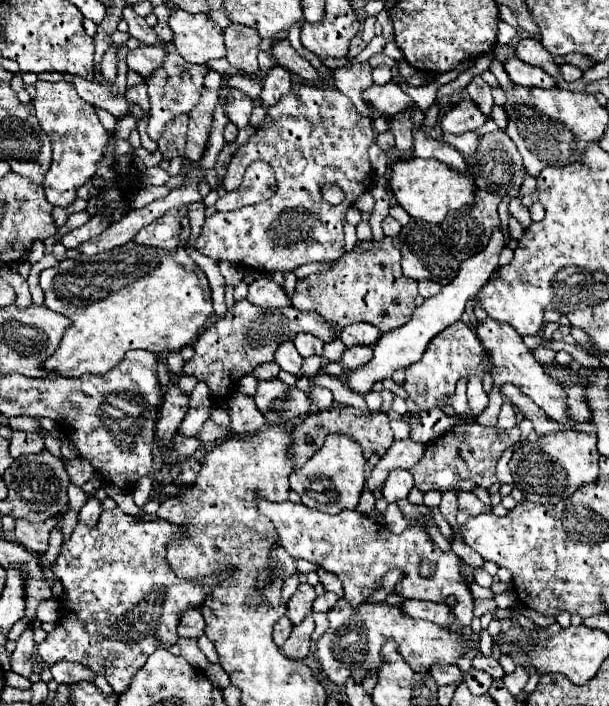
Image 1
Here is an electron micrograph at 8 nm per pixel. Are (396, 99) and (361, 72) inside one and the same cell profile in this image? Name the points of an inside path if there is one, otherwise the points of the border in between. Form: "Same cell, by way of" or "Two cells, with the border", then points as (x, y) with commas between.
Two cells, with the border (375, 83), (363, 92), (363, 99), (367, 103), (371, 103), (383, 116)

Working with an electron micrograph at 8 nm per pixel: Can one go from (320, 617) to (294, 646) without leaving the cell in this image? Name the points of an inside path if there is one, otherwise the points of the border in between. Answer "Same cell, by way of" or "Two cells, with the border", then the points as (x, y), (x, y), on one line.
Two cells, with the border (311, 615), (315, 622), (315, 630), (312, 632), (311, 635), (311, 641), (313, 643)

